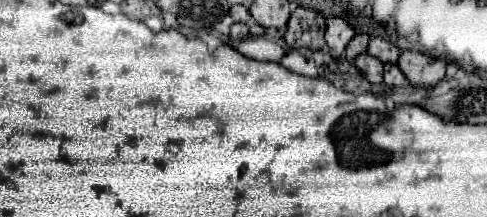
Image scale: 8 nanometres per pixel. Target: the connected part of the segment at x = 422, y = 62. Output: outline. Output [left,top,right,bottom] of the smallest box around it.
[398,51,446,87]

